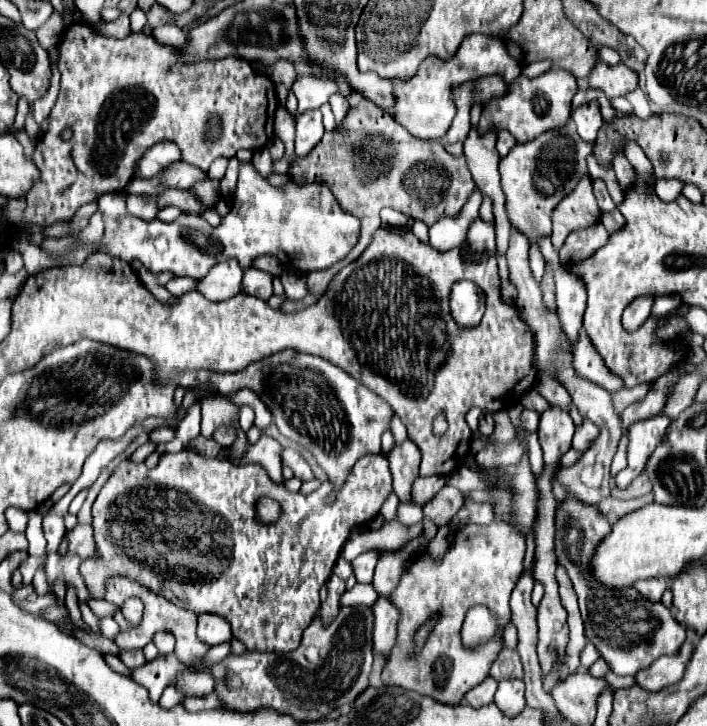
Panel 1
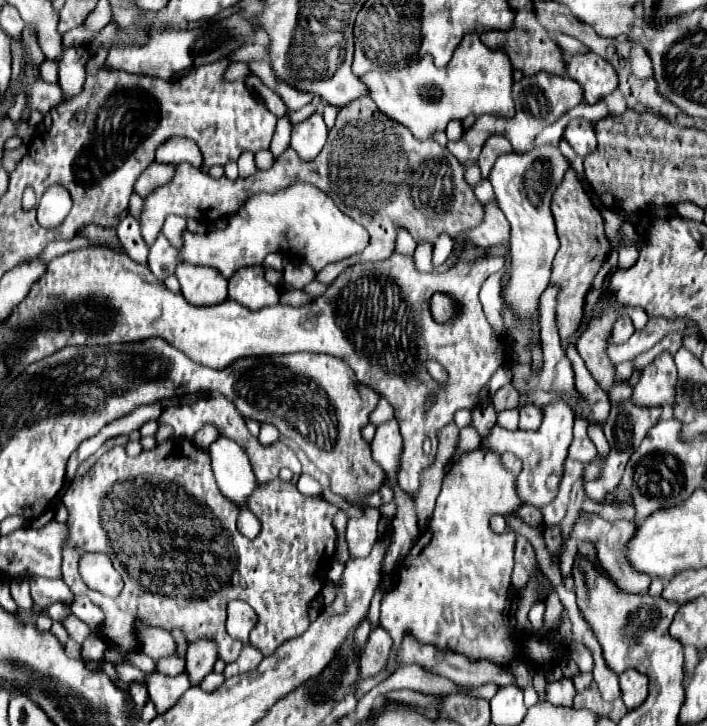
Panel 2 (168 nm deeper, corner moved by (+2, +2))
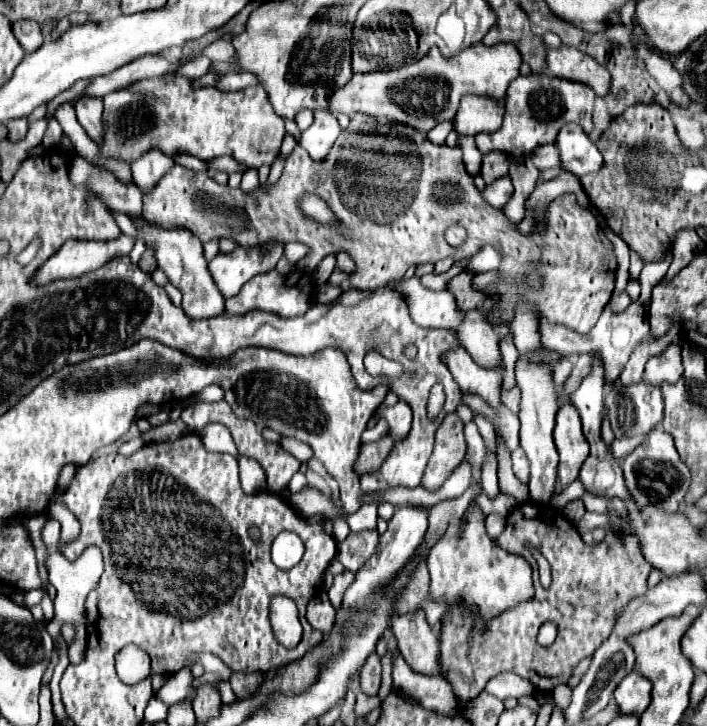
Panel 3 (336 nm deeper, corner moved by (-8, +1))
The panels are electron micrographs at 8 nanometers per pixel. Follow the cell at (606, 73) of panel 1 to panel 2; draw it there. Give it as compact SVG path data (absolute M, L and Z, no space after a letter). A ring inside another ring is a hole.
M596 53L576 55L566 61L568 75L584 89L584 99L596 103L600 97L612 93L618 87L618 75L614 67Z

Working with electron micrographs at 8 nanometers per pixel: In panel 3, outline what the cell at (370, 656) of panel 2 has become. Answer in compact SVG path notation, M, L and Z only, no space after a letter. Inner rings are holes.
M372 654L366 664L360 670L360 688L366 696L376 696L378 688L380 688L380 658L376 654Z

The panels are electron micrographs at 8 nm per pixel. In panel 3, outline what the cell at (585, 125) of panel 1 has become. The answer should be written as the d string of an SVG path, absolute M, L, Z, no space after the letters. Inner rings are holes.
M578 124L562 126L556 138L556 148L560 152L562 168L578 178L602 168L602 154Z

